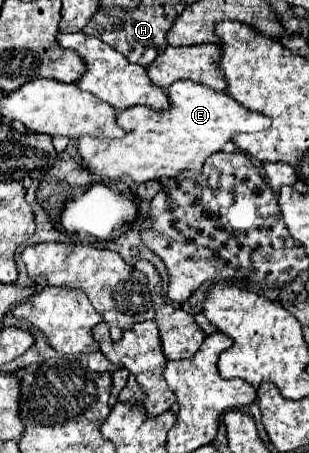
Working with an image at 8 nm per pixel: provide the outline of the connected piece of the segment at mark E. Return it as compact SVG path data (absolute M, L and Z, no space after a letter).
M176 81L168 87L168 95L172 101L172 107L168 111L154 111L150 107L138 105L122 111L118 115L118 125L126 131L122 139L102 139L102 137L80 137L76 149L80 151L82 163L96 175L118 179L124 175L130 175L136 183L146 183L150 179L162 179L162 177L176 177L178 173L192 169L200 171L206 159L218 151L236 135L236 133L252 133L252 131L264 131L270 127L270 117L262 113L254 113L238 101L234 101L224 91L214 91L208 85L198 85L194 81Z

